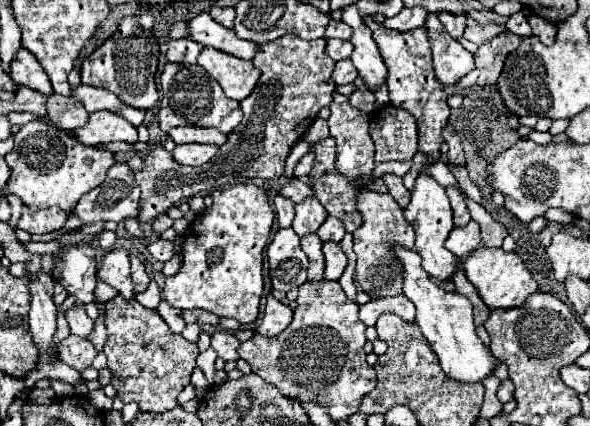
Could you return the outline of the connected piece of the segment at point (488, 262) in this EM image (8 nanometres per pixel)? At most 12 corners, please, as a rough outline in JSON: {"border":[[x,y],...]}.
{"border":[[478,247],[466,277],[488,309],[520,307],[538,283],[516,253]]}

